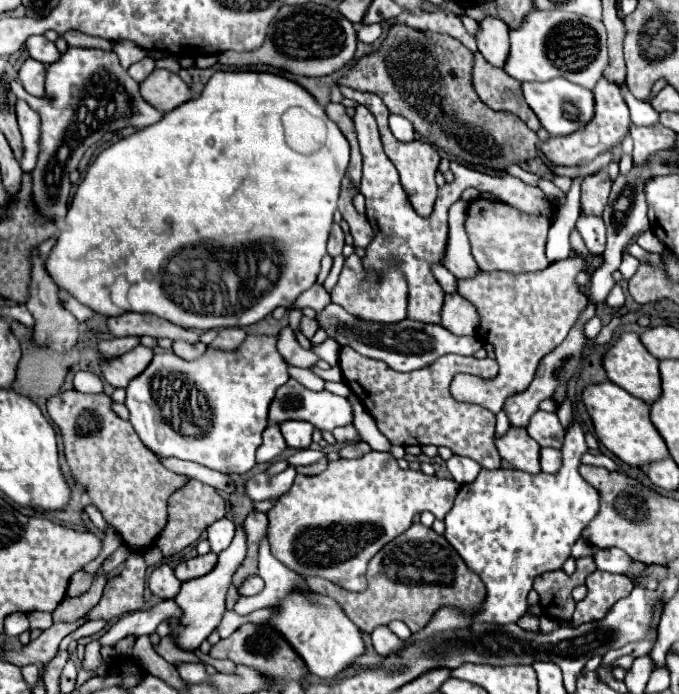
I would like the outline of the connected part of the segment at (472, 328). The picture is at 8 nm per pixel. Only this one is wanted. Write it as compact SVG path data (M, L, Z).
M458 293L445 295L440 322L444 328L448 328L454 334L476 336L478 322L480 314L470 301Z

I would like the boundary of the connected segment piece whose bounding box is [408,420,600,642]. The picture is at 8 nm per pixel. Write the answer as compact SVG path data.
M574 420L566 430L562 446L564 466L558 474L540 472L532 476L512 468L482 468L474 482L460 486L454 506L444 518L444 538L454 546L468 568L480 576L486 586L486 598L474 612L456 606L440 608L426 628L412 634L408 642L428 640L428 636L436 636L436 632L468 628L468 624L476 620L512 624L526 614L526 596L532 590L532 580L542 572L562 568L582 530L600 510L600 494L578 472L584 452L588 452L584 430L580 422Z

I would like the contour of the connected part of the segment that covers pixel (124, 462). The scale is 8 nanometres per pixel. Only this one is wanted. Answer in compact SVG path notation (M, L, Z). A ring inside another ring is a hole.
M74 388L64 390L52 396L52 400L46 402L46 408L48 416L62 432L64 454L74 480L86 488L104 520L138 552L142 552L144 546L154 544L168 520L168 498L184 484L182 476L166 470L160 460L140 444L132 424L112 410L112 398L104 392L82 394Z

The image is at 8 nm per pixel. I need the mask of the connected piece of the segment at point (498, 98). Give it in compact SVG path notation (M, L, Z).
M476 52L474 56L474 90L478 92L480 100L494 110L506 110L520 116L530 130L538 132L542 126L520 92L522 82L508 76L502 68L488 64L484 56L480 56L480 52Z

